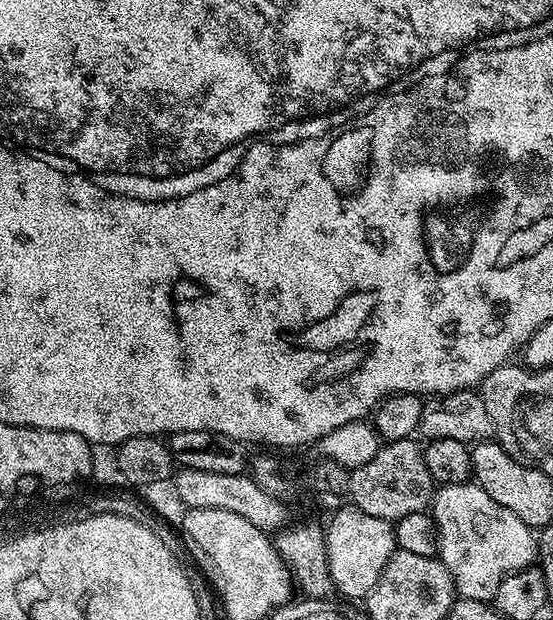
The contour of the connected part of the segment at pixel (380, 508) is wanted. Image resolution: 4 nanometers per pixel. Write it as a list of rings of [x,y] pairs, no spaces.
[[[413,438],[385,442],[375,457],[367,460],[359,468],[349,472],[348,497],[352,505],[359,507],[367,516],[379,516],[396,524],[411,512],[428,511],[435,493],[435,483],[431,472],[427,472],[425,451],[416,446]]]

